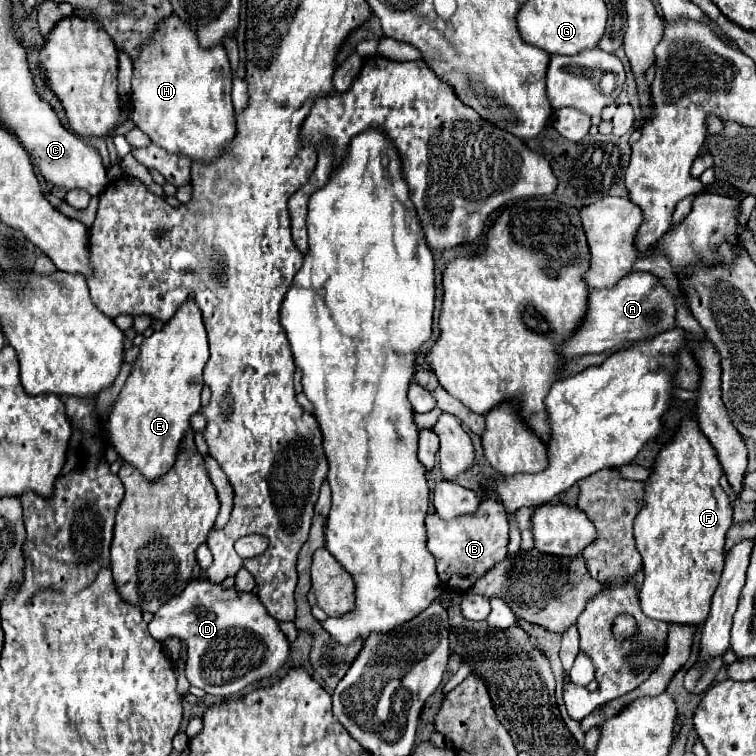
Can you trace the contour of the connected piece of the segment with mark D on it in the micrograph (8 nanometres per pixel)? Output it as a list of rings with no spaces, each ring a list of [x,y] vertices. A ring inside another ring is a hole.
[[[209,580],[189,582],[179,596],[163,604],[149,622],[149,632],[159,642],[169,636],[185,642],[189,648],[185,668],[189,684],[223,698],[235,696],[255,682],[273,678],[291,654],[287,636],[281,632],[279,622],[263,608],[257,594],[221,588]]]

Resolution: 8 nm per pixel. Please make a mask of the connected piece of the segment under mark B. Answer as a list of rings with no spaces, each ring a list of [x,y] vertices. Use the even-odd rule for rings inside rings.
[[[483,498],[479,510],[473,516],[459,516],[453,520],[443,520],[437,514],[427,514],[427,548],[437,560],[437,572],[441,582],[449,588],[467,592],[479,576],[483,576],[495,562],[507,556],[509,544],[509,522],[507,512],[501,502],[493,498]]]

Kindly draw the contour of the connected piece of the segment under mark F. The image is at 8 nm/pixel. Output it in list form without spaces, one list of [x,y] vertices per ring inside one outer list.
[[[683,420],[677,436],[661,448],[651,478],[645,488],[645,502],[635,518],[635,540],[637,550],[643,556],[645,580],[639,592],[641,610],[651,620],[661,620],[667,624],[687,624],[699,626],[707,620],[711,598],[719,586],[723,560],[725,560],[725,536],[733,524],[733,508],[729,496],[723,492],[719,478],[723,468],[717,454],[703,432],[697,428],[695,420]]]

